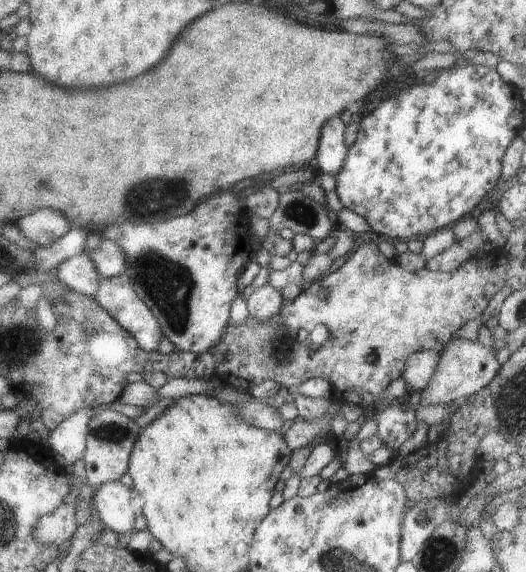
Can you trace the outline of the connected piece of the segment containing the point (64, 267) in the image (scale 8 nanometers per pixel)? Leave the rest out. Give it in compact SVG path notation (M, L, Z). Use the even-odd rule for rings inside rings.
M86 251L61 262L55 269L58 282L69 291L92 297L98 292L100 274Z

